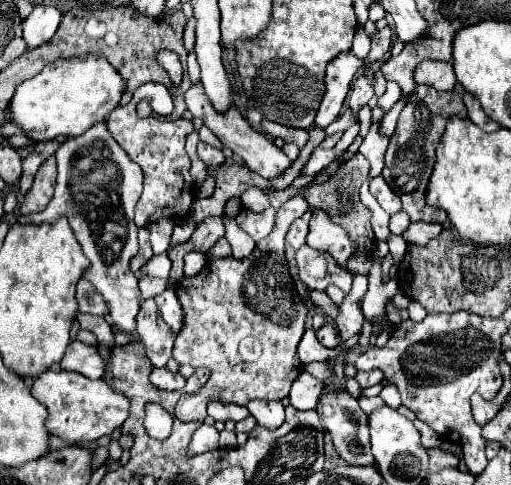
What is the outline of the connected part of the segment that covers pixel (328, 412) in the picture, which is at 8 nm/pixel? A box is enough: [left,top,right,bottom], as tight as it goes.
[315,391,373,465]

